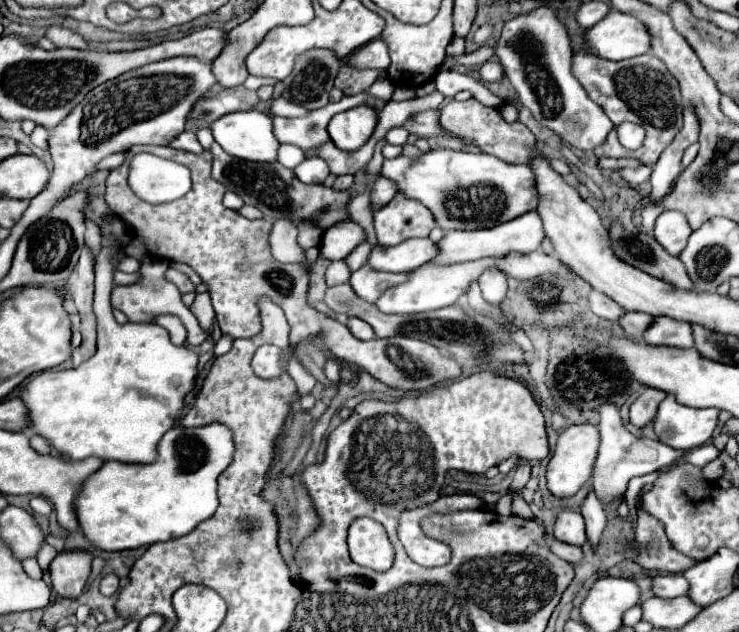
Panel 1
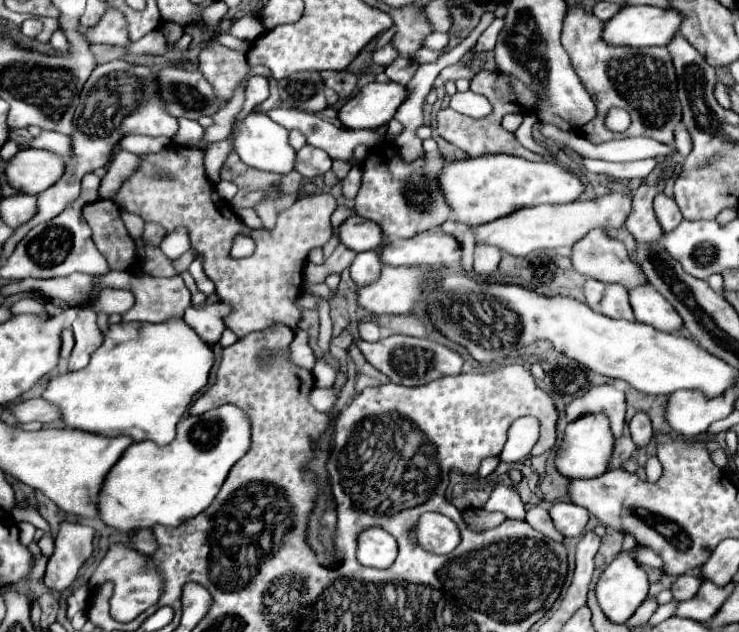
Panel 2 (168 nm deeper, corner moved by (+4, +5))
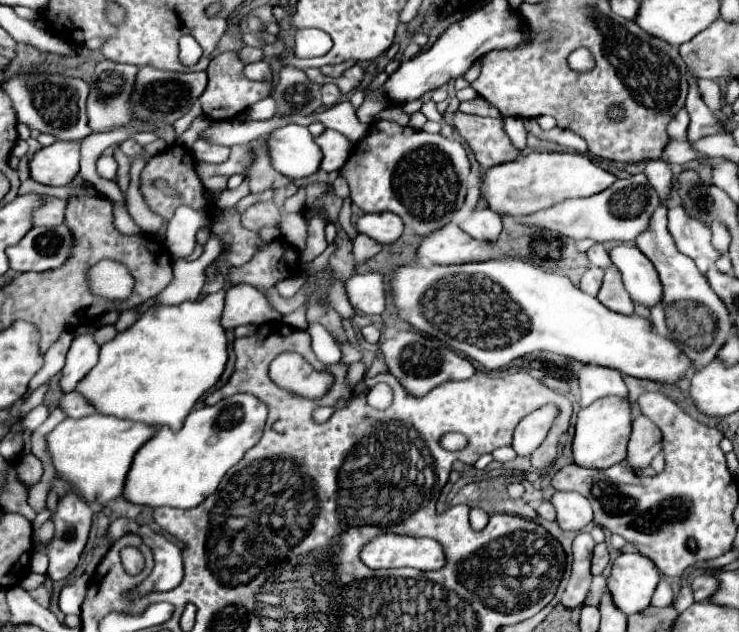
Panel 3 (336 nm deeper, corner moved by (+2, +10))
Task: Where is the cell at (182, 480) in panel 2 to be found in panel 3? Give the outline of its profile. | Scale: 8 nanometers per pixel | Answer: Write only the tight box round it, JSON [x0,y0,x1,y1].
[123,393,267,507]

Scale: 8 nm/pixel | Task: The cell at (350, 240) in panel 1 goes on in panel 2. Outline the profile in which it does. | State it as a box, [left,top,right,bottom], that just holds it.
[335,216,383,252]

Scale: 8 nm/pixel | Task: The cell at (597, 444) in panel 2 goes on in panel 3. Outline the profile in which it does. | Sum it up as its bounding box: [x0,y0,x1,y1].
[573,397,631,469]

